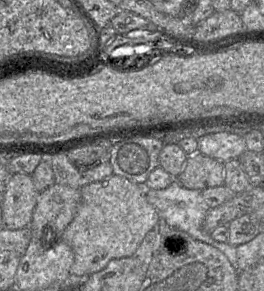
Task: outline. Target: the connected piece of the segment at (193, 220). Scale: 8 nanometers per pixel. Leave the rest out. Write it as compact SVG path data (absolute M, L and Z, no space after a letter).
M174 180L168 187L164 189L147 189L146 198L148 202L153 205L159 213L161 221L165 221L171 227L186 232L196 240L202 241L217 248L225 254L229 262L238 272L236 246L231 245L227 242L215 241L209 233L204 231L203 222L210 208L203 199L202 191L187 189L183 187L177 180Z

